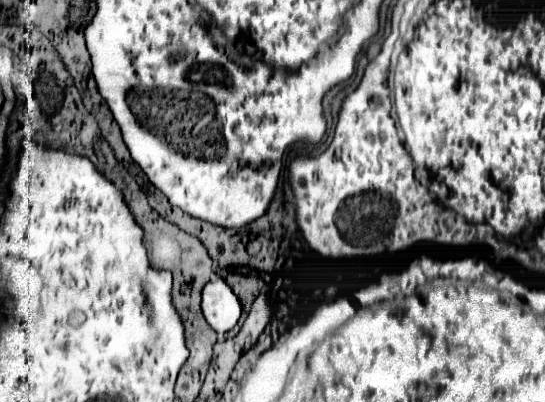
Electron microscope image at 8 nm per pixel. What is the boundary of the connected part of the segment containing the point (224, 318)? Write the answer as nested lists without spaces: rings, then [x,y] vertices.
[[[216,273],[210,277],[202,291],[202,313],[216,333],[230,331],[242,313],[238,297]]]

